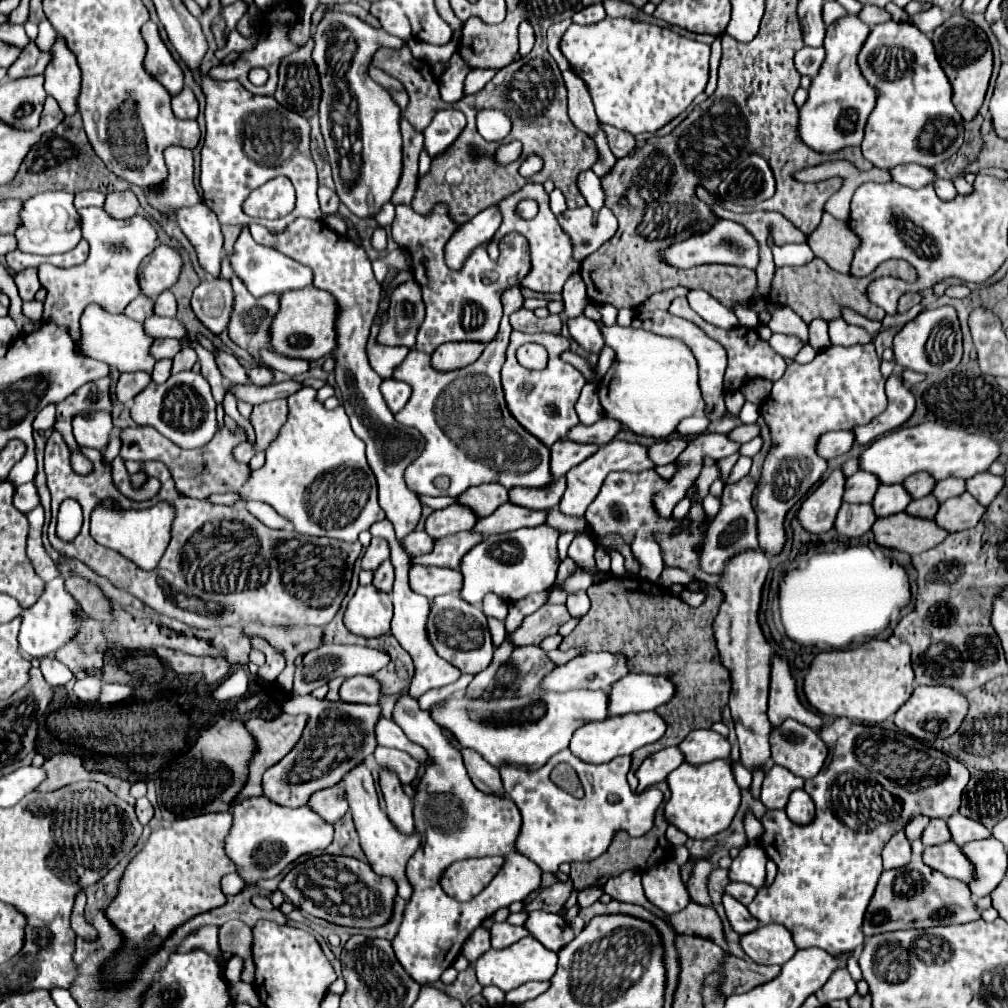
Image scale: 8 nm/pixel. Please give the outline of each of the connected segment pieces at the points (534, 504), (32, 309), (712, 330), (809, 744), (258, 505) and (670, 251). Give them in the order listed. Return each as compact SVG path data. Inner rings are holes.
M565 478L551 480L551 486L545 488L511 488L509 500L513 504L533 510L551 510L559 506L563 492L565 492Z
M35 299L30 302L24 302L22 305L23 314L28 317L36 327L41 325L43 310L43 302L39 302Z
M675 298L675 300L671 302L669 312L675 314L675 316L681 316L681 318L685 318L685 320L695 322L701 330L707 330L707 336L711 336L711 338L717 340L721 346L725 346L727 360L729 360L729 362L727 362L727 372L725 372L725 390L729 390L729 392L731 392L731 390L737 390L737 388L741 388L749 378L757 378L757 376L759 376L759 378L767 378L767 380L779 380L779 378L783 376L783 372L785 372L785 368L787 368L783 356L777 356L777 352L773 352L773 348L771 348L767 342L763 342L755 330L743 328L743 326L733 328L733 330L717 328L717 326L705 322L697 312L693 312L691 306L689 306L689 302L687 302L685 298Z
M785 720L773 728L769 742L773 762L805 780L817 776L825 764L825 742L819 738L817 730L797 720Z
M247 502L247 510L255 516L255 518L259 518L265 526L269 526L269 528L287 528L289 526L289 522L283 518L283 516L279 516L269 504L265 504L265 502Z
M717 218L717 222L713 224L713 228L709 228L709 232L701 232L697 236L691 236L689 240L671 244L669 248L663 248L657 254L661 256L661 260L665 260L665 264L680 269L689 269L701 264L729 264L757 270L757 260L759 260L757 240L753 240L753 236L749 236L749 232L741 228L741 224L725 218Z

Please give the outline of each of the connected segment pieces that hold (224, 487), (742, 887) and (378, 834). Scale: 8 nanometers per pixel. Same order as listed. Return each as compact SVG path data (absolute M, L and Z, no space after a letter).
M149 426L125 428L125 430L119 430L119 436L123 440L121 456L125 460L163 462L175 480L175 488L189 498L207 500L211 494L237 492L249 480L249 472L251 472L249 464L241 464L233 458L235 444L247 440L247 434L241 428L237 428L235 432L229 432L225 426L221 426L217 430L217 436L213 436L213 440L209 444L205 444L205 448L193 448L193 450L177 448L177 444L169 442L165 436L161 436L155 428L149 428Z
M731 882L727 888L725 888L727 894L731 894L733 898L737 898L741 904L751 904L755 894L757 894L757 888L753 888L751 884L741 884L741 882Z
M359 764L357 768L353 768L343 778L343 784L345 784L345 792L347 792L347 800L349 800L349 808L351 808L353 820L355 820L357 834L361 838L361 848L363 848L363 852L365 852L371 868L377 874L381 874L381 876L393 878L397 882L397 886L399 886L399 896L401 898L411 898L413 886L407 880L405 866L407 866L407 860L415 854L415 850L421 844L419 832L413 832L413 834L405 836L403 832L397 832L397 828L393 828L393 822L389 820L389 816L379 808L375 784L373 784L373 776L371 776L371 772L367 770L365 764Z

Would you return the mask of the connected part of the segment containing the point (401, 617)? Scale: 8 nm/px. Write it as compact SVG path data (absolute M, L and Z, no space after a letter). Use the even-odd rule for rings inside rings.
M385 518L385 520L375 522L369 532L373 536L385 538L389 542L389 546L391 546L391 560L395 564L399 564L399 566L395 566L395 586L393 586L393 592L391 592L391 600L393 600L393 606L395 606L395 616L393 616L393 622L391 622L391 634L411 654L411 658L415 662L415 674L413 674L413 680L411 680L411 686L409 686L409 694L419 698L421 694L425 694L431 688L441 688L441 686L447 686L447 684L459 680L461 672L457 668L453 668L447 660L437 656L435 648L429 644L429 636L427 636L425 624L427 624L427 618L429 618L429 612L431 612L431 602L425 596L415 594L409 588L409 578L407 578L409 556L399 548L399 542L397 542L395 532L393 532L393 524L389 524L389 520Z

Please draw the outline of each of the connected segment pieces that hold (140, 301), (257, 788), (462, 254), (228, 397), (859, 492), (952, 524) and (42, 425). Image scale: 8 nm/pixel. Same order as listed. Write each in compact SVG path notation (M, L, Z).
M137 296L127 308L125 308L125 314L137 322L143 322L145 318L153 316L153 298L147 298L147 296Z
M281 714L277 718L271 718L271 720L265 720L265 718L251 718L247 722L247 728L249 732L255 736L257 740L257 754L255 758L251 760L251 766L249 766L249 780L247 780L247 786L243 788L241 796L237 802L249 798L249 796L261 796L263 794L263 788L261 788L261 780L263 780L263 772L267 768L271 768L273 764L277 764L283 756L287 756L287 752L293 750L293 746L297 744L299 738L305 728L305 722L307 722L307 716L305 714L297 714L297 716L291 716L291 714Z
M493 204L487 210L479 212L467 224L461 224L461 228L447 242L447 248L445 248L447 266L449 268L461 268L465 258L471 254L471 250L475 246L487 242L497 232L501 220L503 220L501 210L497 204Z
M225 392L225 398L223 398L223 408L225 408L225 414L229 414L229 416L231 416L237 424L241 424L243 428L247 428L247 432L249 432L249 442L253 442L253 440L255 440L253 426L251 426L251 422L249 422L247 418L243 418L243 416L239 414L239 410L237 410L237 400L235 400L235 396L233 396L233 394Z
M857 472L851 478L847 478L845 484L845 502L853 502L853 504L863 504L873 500L877 488L879 488L879 480L877 476L873 476L871 472Z
M965 492L957 498L949 498L947 502L943 502L935 516L935 522L949 532L959 532L977 526L983 514L985 506L979 504L969 492Z
M49 404L37 414L37 418L33 422L33 428L35 430L51 430L53 424L55 424L55 404Z

